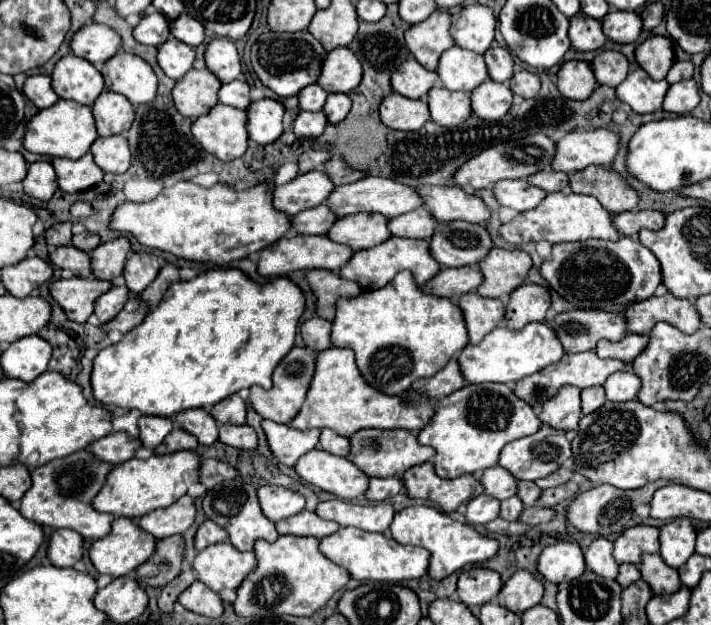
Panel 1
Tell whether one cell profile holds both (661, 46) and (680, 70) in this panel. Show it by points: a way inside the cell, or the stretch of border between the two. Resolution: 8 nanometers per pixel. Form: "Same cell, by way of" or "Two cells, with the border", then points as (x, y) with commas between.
Two cells, with the border (665, 80), (668, 71), (672, 68), (672, 65), (675, 63), (675, 60)

